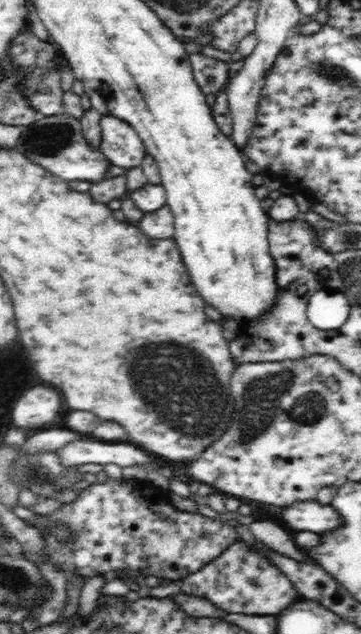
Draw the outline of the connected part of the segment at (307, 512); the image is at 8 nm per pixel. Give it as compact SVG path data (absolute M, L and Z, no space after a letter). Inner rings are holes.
M317 500L299 501L283 507L276 518L291 531L311 531L323 534L325 531L341 528L343 518L330 503L322 505Z

